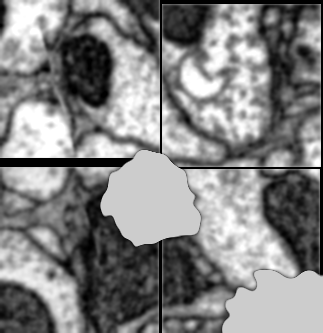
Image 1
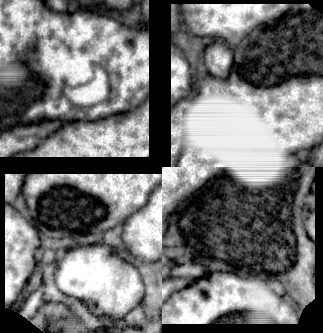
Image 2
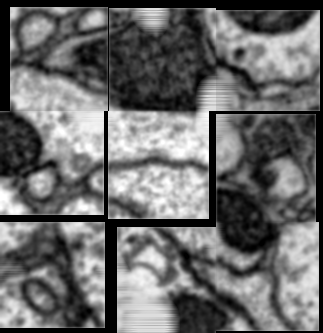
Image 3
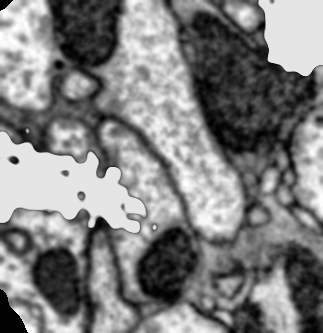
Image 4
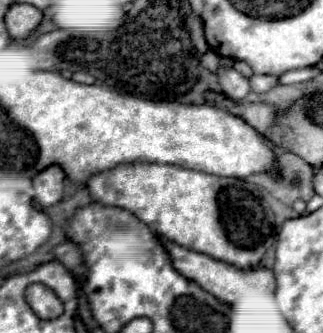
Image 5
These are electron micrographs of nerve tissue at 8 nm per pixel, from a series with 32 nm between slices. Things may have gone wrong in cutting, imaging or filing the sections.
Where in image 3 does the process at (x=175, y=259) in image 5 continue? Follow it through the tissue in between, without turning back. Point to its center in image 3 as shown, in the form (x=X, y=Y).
(x=253, y=291)

